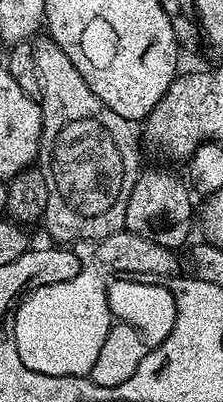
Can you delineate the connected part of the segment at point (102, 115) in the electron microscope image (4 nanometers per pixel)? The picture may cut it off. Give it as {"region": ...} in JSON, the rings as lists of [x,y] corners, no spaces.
{"region":[[[42,36],[33,43],[33,47],[36,56],[36,72],[40,75],[40,105],[42,107],[42,135],[38,145],[36,166],[37,169],[42,171],[44,181],[48,183],[48,208],[44,215],[46,230],[58,241],[55,242],[58,244],[70,244],[66,242],[74,244],[79,240],[97,240],[104,236],[112,236],[125,227],[128,196],[132,196],[132,188],[136,184],[140,173],[140,165],[138,166],[138,138],[134,135],[135,127],[127,118],[116,116],[116,112],[112,112],[112,108],[108,108],[104,104],[104,100],[100,100],[100,96],[96,96],[96,92],[92,92],[92,88],[88,88],[84,76],[80,76],[80,72],[76,72],[76,64],[72,64],[72,60],[68,60],[68,56],[64,56],[64,48],[60,48],[60,44],[56,44],[49,36]]]}

